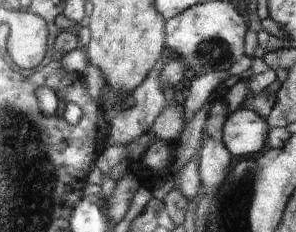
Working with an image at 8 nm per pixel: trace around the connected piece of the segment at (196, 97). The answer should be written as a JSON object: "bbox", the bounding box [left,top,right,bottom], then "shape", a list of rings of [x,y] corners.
{"bbox":[183,72,224,120],"shape":[[[210,72],[209,74],[189,76],[189,92],[185,103],[183,103],[186,120],[194,117],[197,111],[200,111],[206,103],[209,103],[210,93],[212,93],[218,85],[224,85],[224,80],[221,79],[223,74],[220,73],[221,72]]]}

